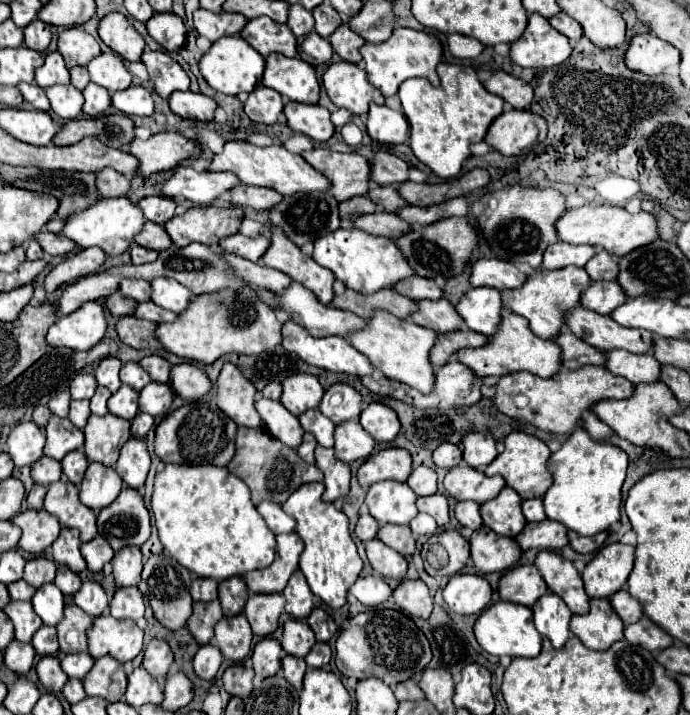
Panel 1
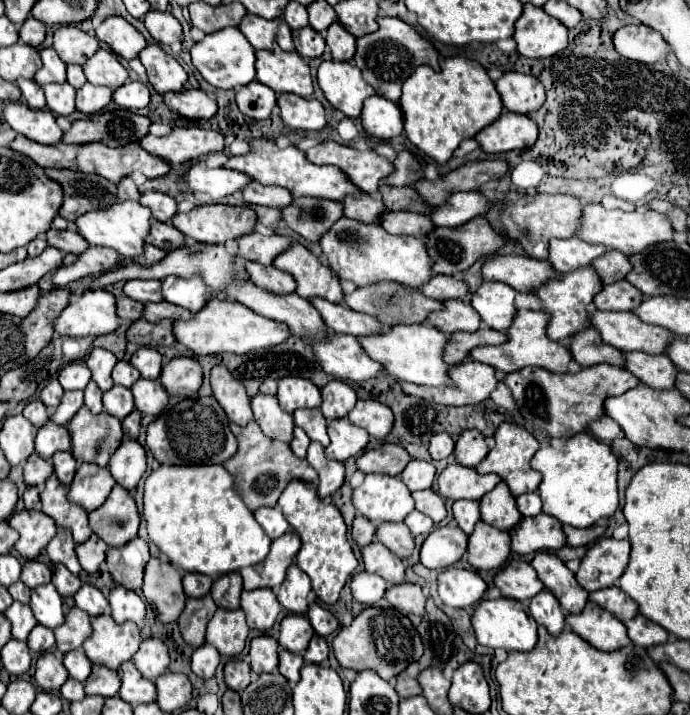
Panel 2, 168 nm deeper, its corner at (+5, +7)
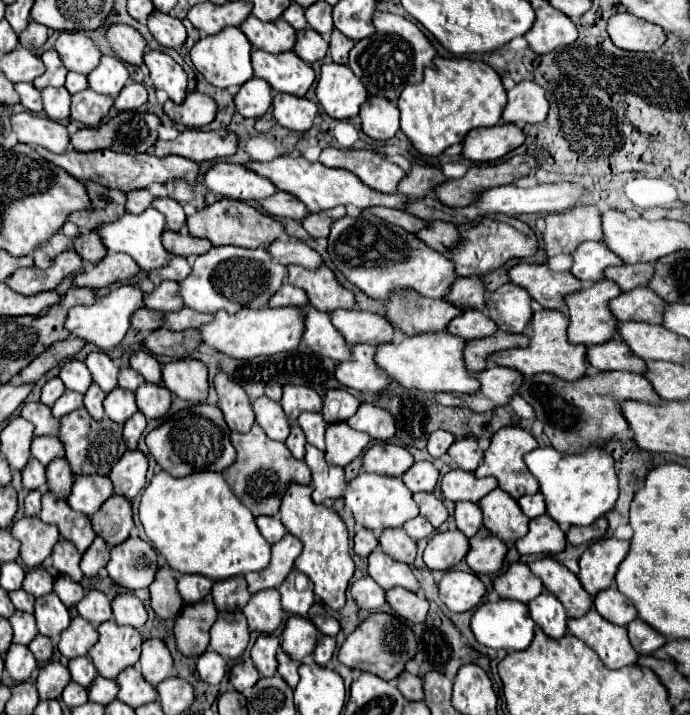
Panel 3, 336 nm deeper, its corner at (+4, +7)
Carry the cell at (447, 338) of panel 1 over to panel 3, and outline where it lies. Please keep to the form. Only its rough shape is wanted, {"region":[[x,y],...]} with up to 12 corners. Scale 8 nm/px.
{"region":[[496,332],[464,346],[468,372],[486,368],[492,352],[522,348],[526,334]]}

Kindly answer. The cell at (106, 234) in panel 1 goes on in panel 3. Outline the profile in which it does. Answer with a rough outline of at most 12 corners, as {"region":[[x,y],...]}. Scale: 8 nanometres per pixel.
{"region":[[154,208],[98,224],[110,252],[126,252],[142,270],[168,258]]}

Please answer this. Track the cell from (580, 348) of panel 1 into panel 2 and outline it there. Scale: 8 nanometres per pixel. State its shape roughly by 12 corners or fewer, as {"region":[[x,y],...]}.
{"region":[[597,328],[571,338],[569,350],[583,366],[625,366],[621,350],[605,344]]}

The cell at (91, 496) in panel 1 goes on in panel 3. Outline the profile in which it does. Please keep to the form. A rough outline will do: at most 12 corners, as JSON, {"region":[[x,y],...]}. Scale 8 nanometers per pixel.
{"region":[[76,476],[68,504],[92,516],[114,494],[108,476]]}

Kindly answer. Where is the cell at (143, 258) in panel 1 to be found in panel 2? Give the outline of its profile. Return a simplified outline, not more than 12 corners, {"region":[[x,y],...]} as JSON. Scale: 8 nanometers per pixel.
{"region":[[145,246],[139,258],[143,266],[157,264],[167,252],[155,246]]}

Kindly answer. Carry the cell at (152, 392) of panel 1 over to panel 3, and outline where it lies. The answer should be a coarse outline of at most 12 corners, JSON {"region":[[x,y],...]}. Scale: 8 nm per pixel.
{"region":[[162,384],[136,390],[138,410],[146,418],[162,418],[172,394]]}

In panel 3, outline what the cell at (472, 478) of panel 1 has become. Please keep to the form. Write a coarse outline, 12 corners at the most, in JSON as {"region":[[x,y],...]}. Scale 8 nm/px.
{"region":[[466,470],[442,478],[442,494],[452,502],[480,502],[496,478],[476,478]]}

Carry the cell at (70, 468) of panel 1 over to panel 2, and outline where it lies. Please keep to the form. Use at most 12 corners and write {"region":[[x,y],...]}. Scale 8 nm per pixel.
{"region":[[57,452],[51,458],[55,476],[69,486],[77,470],[71,452]]}

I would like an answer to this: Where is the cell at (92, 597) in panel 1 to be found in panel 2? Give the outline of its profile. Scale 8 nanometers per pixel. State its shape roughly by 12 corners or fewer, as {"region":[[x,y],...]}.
{"region":[[91,584],[75,594],[75,606],[101,616],[109,602]]}

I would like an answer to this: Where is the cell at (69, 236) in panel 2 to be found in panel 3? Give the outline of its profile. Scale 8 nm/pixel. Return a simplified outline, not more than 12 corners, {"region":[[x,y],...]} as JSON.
{"region":[[96,232],[78,234],[72,250],[88,262],[104,258],[106,248]]}

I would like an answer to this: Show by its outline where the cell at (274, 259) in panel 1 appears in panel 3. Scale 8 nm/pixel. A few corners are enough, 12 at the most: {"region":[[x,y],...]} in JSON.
{"region":[[288,266],[288,280],[314,308],[354,308],[354,294],[334,272]]}

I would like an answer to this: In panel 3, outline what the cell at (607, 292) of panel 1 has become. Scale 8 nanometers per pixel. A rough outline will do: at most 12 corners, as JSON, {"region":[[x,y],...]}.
{"region":[[640,286],[610,300],[616,320],[660,324],[664,300]]}

